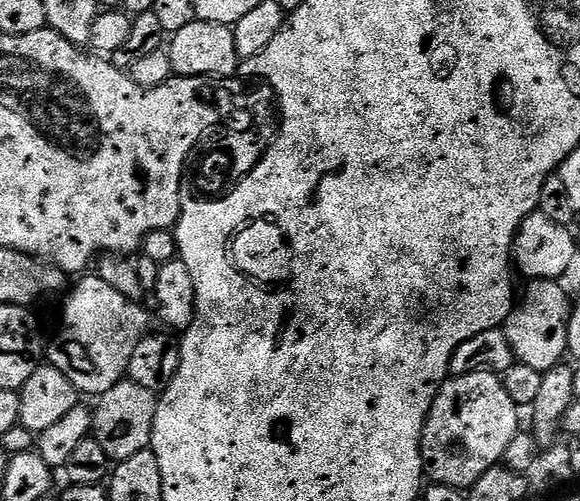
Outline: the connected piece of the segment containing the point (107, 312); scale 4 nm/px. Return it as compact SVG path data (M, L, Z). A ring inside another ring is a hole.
M83 276L63 302L63 327L59 330L59 350L48 345L45 358L61 371L80 395L98 396L124 381L133 348L149 333L151 318L146 305L129 300L98 276Z

